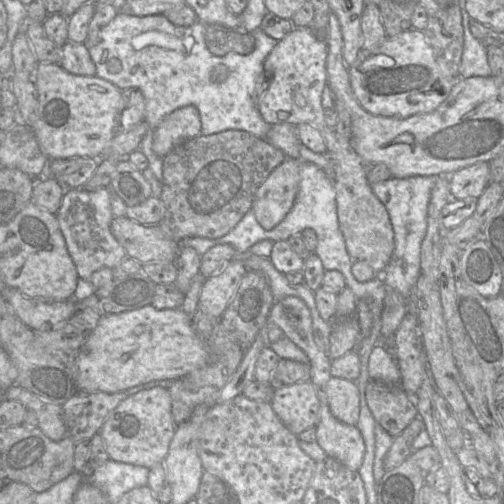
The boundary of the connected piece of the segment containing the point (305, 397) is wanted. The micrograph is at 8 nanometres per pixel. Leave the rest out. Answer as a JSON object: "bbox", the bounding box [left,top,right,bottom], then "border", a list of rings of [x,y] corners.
{"bbox":[270,381,320,436],"border":[[[311,381],[275,389],[270,403],[279,420],[296,436],[316,427],[320,401]]]}

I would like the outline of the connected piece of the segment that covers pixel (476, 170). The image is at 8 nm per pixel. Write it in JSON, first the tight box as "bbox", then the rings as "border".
{"bbox":[448,162,491,199],"border":[[[489,162],[461,168],[448,176],[452,199],[479,198],[491,182]]]}

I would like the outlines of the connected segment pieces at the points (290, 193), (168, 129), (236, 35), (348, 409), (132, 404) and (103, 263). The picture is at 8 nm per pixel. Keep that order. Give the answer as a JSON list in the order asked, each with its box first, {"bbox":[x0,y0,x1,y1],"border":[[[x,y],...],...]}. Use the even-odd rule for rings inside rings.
[{"bbox":[252,157,302,230],"border":[[[287,157],[258,188],[252,210],[265,230],[279,224],[293,207],[300,184],[302,161]]]},{"bbox":[153,105,201,158],"border":[[[193,105],[174,110],[154,132],[153,151],[164,158],[175,146],[201,134],[201,117]]]},{"bbox":[205,25,255,56],"border":[[[207,25],[205,43],[209,51],[216,56],[225,56],[230,52],[247,55],[254,49],[255,38],[250,32]]]},{"bbox":[326,377,360,425],"border":[[[331,377],[326,387],[333,416],[347,425],[356,425],[360,415],[360,391],[355,381]]]},{"bbox":[100,387,177,468],"border":[[[154,387],[122,401],[107,417],[100,432],[110,460],[152,468],[163,463],[177,424],[172,415],[169,389]]]},{"bbox":[56,187,127,280],"border":[[[111,187],[96,191],[84,188],[66,189],[56,214],[78,277],[83,280],[90,280],[92,274],[103,267],[115,268],[127,257],[125,249],[110,229],[114,218],[111,198]]]}]

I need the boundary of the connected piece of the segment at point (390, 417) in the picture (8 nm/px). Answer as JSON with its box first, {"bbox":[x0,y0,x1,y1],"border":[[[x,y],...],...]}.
{"bbox":[366,381,418,438],"border":[[[369,381],[366,400],[376,422],[394,438],[418,418],[414,398],[400,385]]]}

